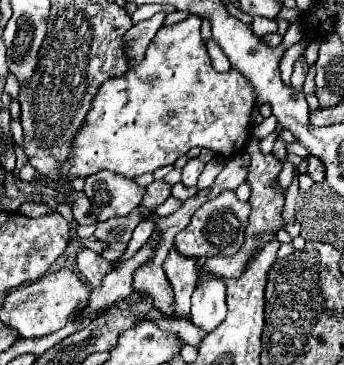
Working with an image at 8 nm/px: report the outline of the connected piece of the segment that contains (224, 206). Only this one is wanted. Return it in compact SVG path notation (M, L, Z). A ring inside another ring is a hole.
M224 191L216 199L204 203L194 215L190 225L180 231L174 239L176 251L184 257L232 257L238 253L238 249L244 243L244 229L248 225L248 215L250 215L250 205L238 201L234 191Z

